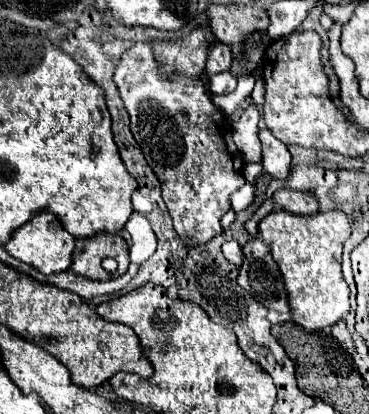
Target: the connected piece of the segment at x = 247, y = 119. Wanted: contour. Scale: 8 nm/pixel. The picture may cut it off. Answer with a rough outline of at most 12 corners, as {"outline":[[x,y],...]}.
{"outline":[[247,104],[233,140],[247,162],[261,162],[259,112]]}

